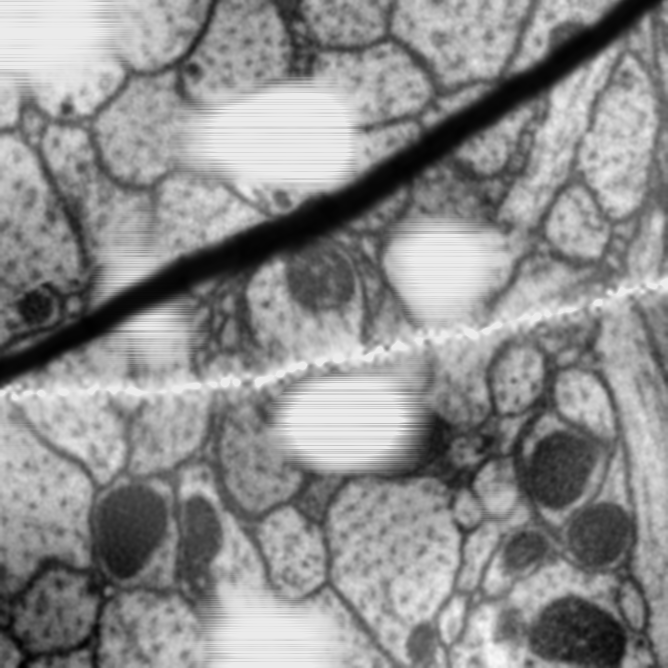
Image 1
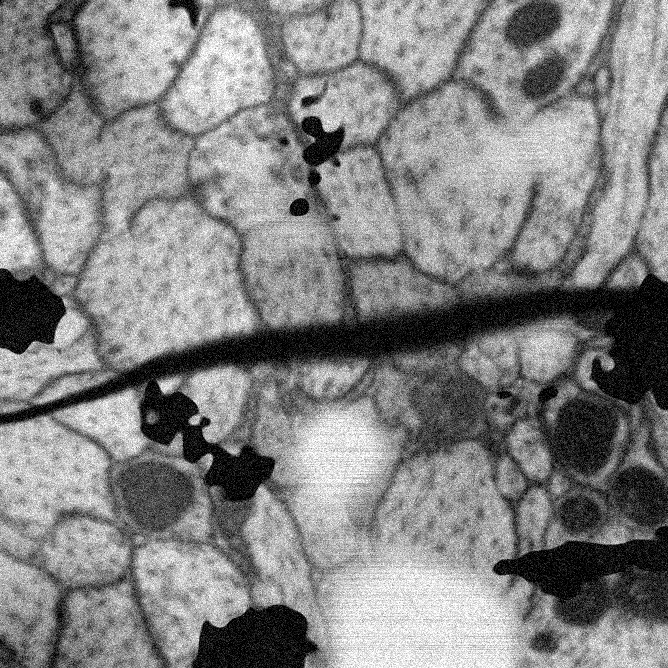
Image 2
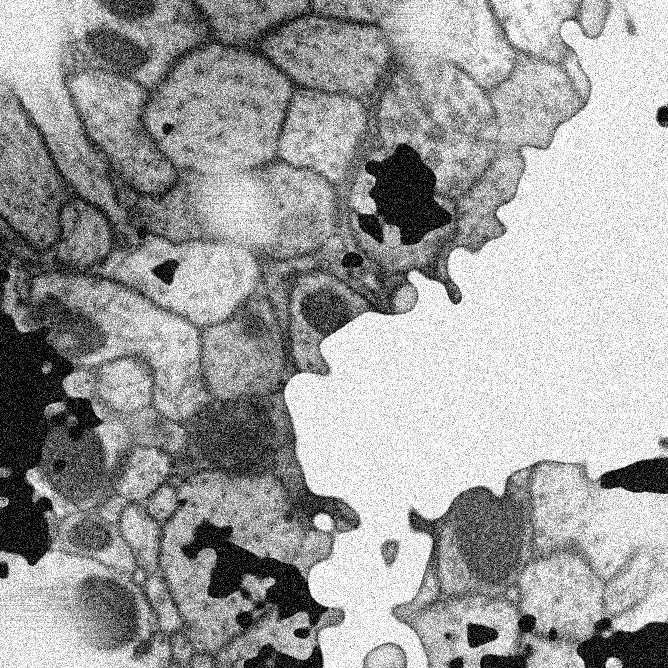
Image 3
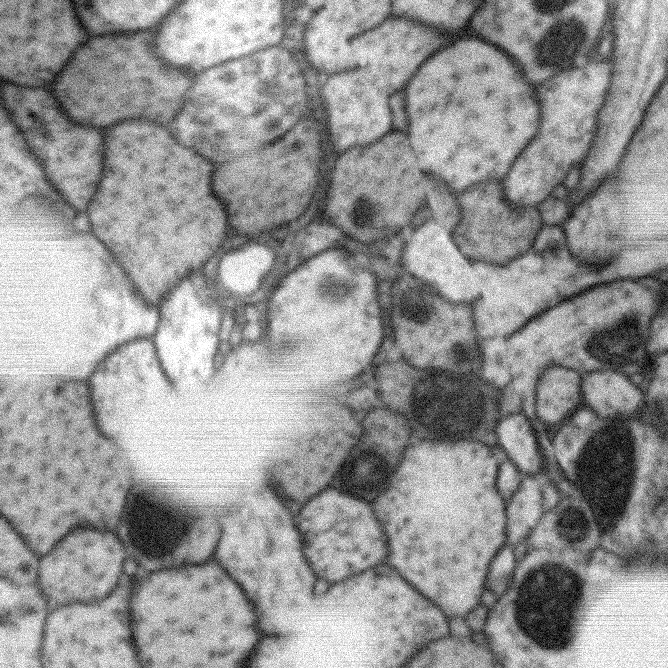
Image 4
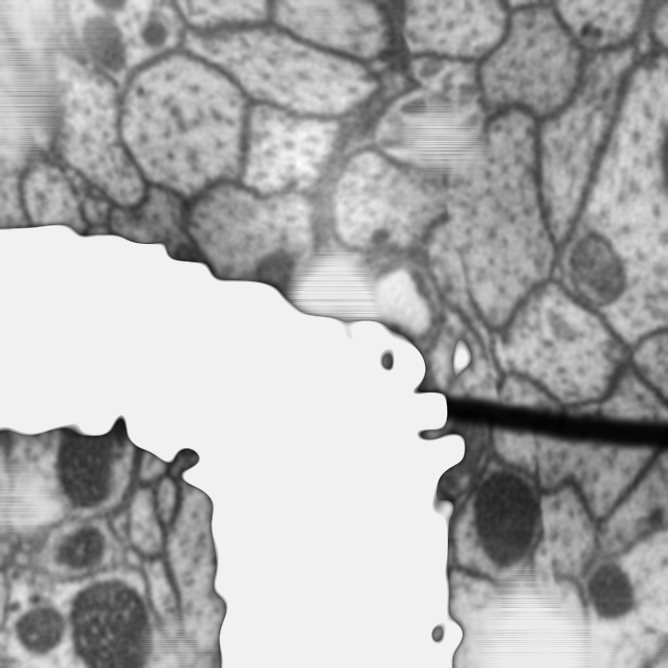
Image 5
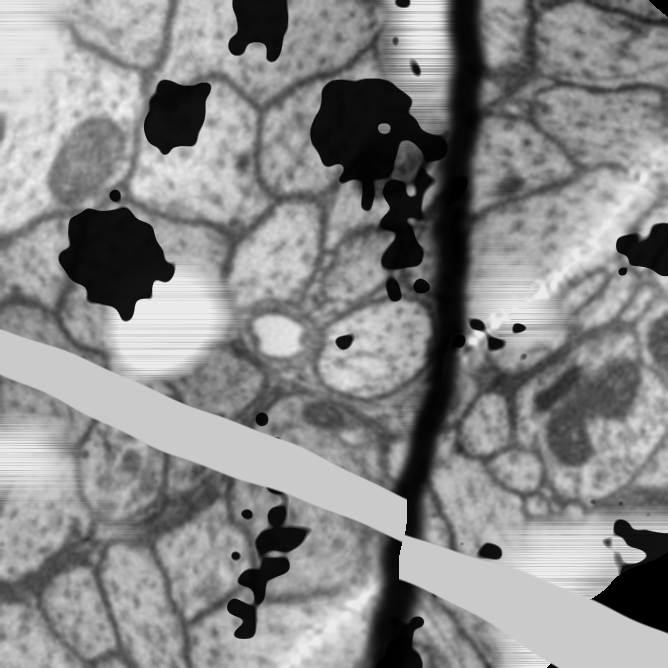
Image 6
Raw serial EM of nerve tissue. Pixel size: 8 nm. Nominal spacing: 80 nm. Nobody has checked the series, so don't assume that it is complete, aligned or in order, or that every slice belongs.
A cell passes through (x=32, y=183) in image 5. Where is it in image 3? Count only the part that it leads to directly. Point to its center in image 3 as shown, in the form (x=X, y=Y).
(x=87, y=238)

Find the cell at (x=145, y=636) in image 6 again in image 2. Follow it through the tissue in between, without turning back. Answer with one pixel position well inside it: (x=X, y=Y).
(x=325, y=112)

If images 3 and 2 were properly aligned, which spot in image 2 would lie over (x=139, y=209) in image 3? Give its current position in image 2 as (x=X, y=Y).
(x=565, y=274)

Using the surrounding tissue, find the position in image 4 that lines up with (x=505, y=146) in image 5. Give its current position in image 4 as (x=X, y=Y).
(x=155, y=143)

